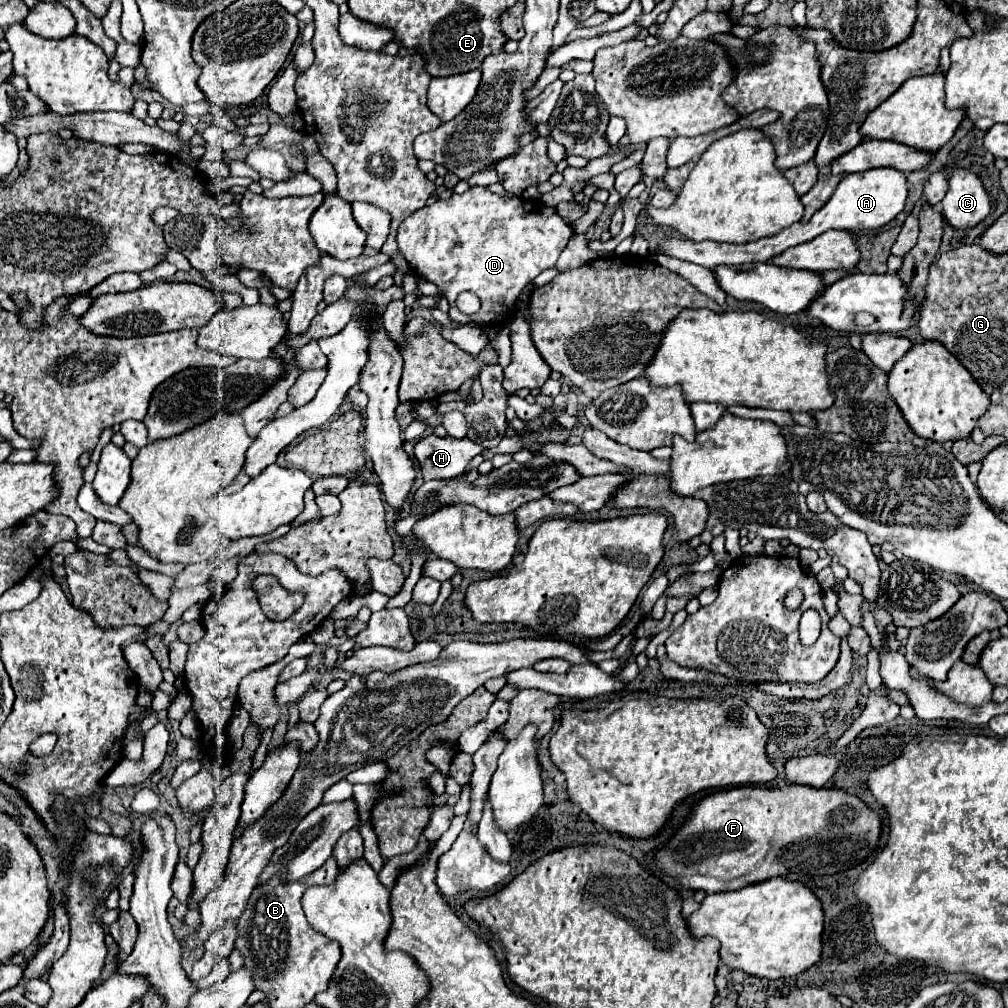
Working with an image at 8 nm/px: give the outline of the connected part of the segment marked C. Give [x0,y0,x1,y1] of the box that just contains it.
[941,169,991,229]

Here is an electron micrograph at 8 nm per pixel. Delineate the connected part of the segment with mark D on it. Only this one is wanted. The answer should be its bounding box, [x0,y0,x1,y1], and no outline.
[397,187,573,325]

